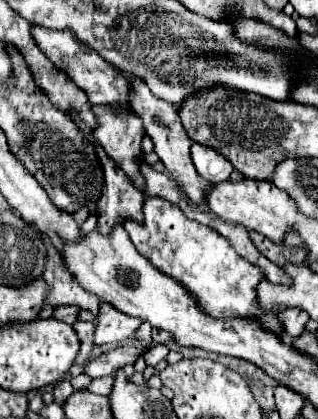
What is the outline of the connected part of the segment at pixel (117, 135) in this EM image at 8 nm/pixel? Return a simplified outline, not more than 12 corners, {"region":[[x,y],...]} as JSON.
{"region":[[93,107],[95,141],[145,193],[139,171],[143,123]]}

